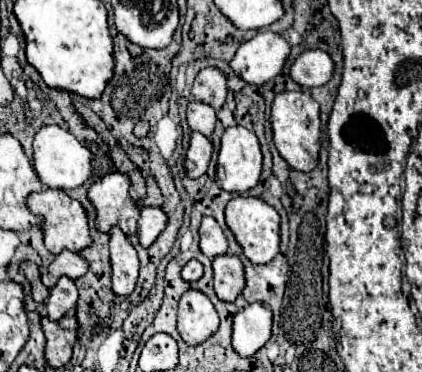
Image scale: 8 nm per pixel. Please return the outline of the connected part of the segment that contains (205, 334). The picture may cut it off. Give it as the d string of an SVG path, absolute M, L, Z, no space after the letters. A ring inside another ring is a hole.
M186 291L178 305L178 333L186 345L200 345L218 329L218 313L202 291Z

